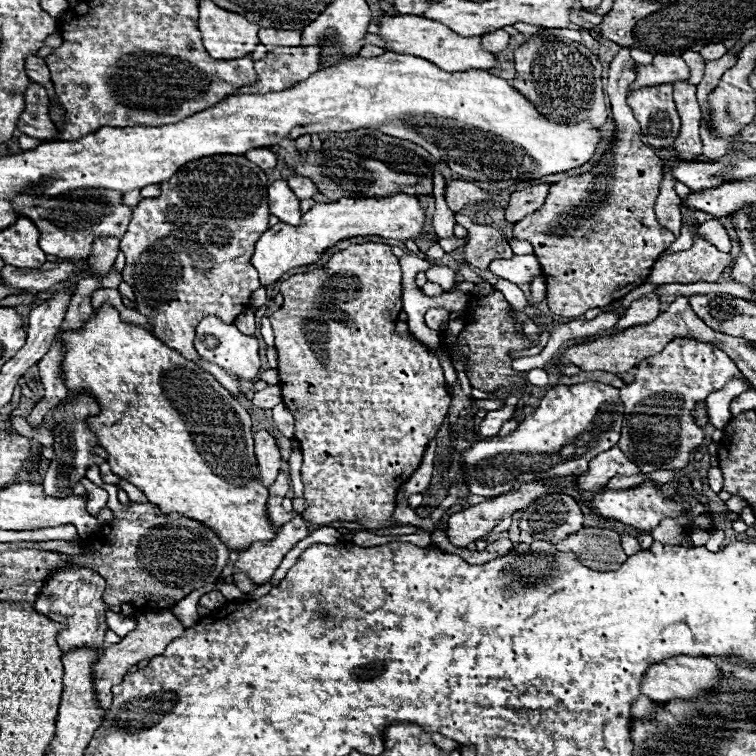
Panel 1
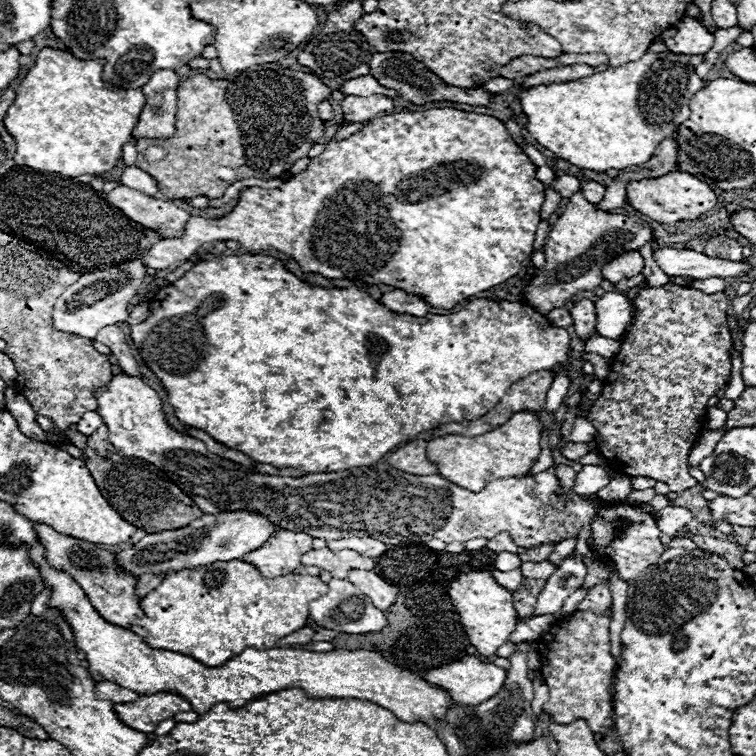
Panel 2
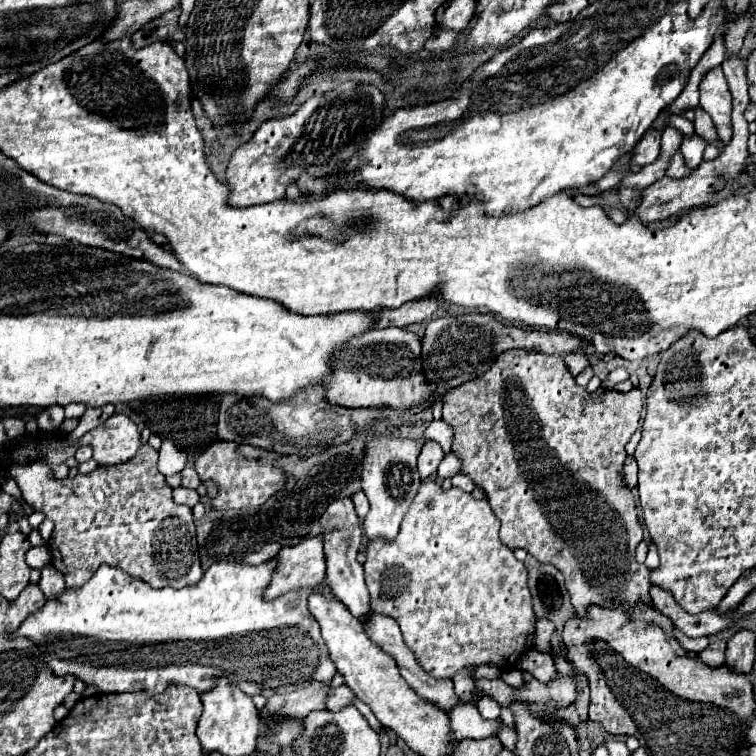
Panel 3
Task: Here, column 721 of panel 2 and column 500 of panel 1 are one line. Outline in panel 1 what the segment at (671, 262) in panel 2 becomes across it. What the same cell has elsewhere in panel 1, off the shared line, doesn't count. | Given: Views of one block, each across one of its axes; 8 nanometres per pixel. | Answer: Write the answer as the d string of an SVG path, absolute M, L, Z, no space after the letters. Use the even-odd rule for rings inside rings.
M526 254L526 256L514 256L514 258L500 258L490 262L488 270L492 274L496 274L498 278L510 280L514 284L530 284L536 276L542 274L542 266L538 262L538 258L534 254Z

